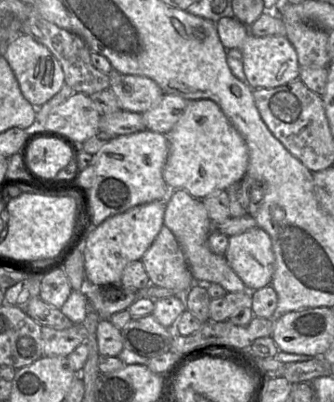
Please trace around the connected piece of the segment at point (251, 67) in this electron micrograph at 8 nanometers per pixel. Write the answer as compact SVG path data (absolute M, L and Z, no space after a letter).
M223 17L216 22L217 32L222 45L227 49L238 49L242 55L243 71L248 85L252 89L256 88L274 88L285 85L295 79L299 79L300 65L298 63L297 53L285 35L271 35L257 37L249 32L249 28L234 17Z

